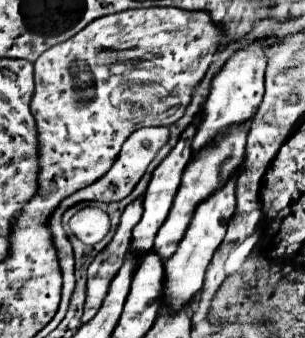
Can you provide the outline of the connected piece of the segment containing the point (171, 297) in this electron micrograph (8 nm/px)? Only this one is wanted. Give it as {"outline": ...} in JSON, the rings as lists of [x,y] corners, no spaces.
{"outline":[[[237,168],[233,172],[233,176],[221,188],[217,188],[209,198],[205,198],[203,202],[199,202],[195,206],[195,212],[191,216],[189,228],[187,228],[183,240],[179,242],[177,252],[167,260],[167,292],[165,292],[165,300],[173,310],[183,308],[183,302],[189,302],[203,286],[205,268],[207,268],[209,260],[213,258],[213,252],[217,250],[217,246],[225,238],[227,224],[229,224],[229,220],[231,220],[231,216],[235,212],[235,188],[237,188],[239,170],[241,168]]]}

